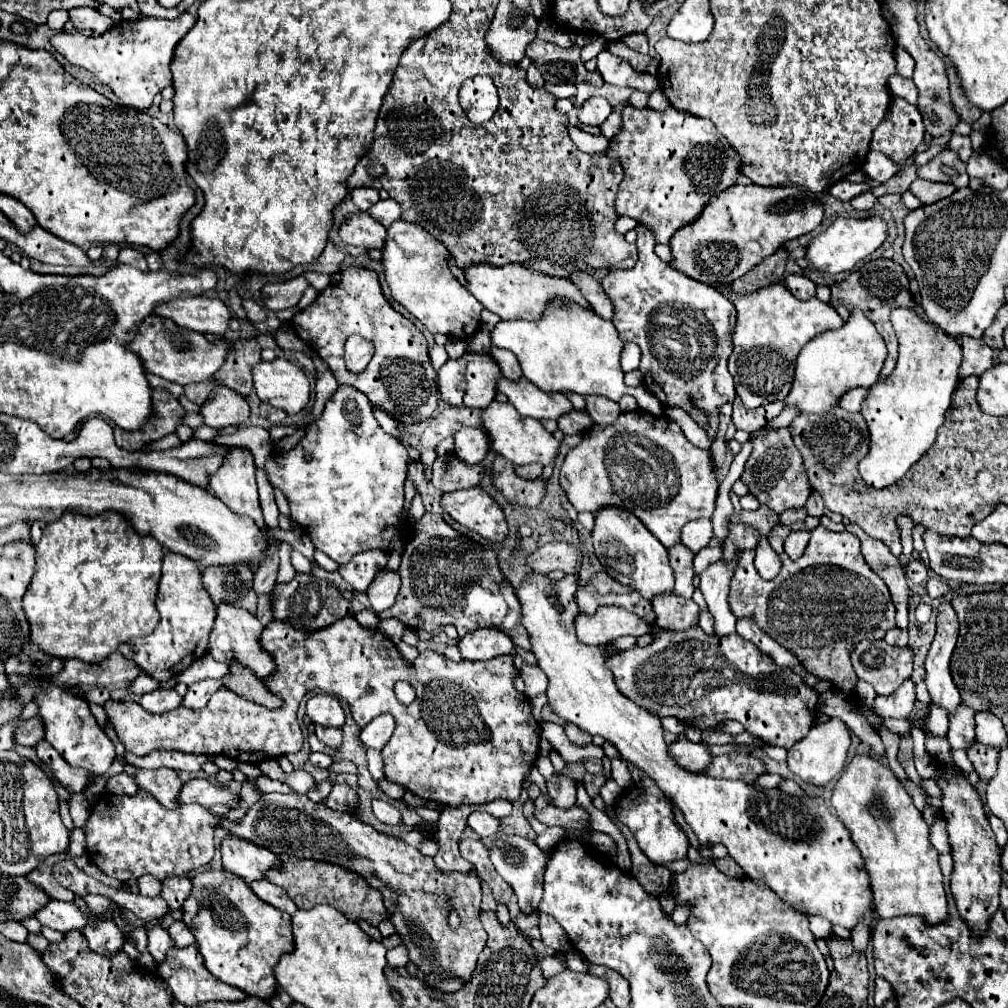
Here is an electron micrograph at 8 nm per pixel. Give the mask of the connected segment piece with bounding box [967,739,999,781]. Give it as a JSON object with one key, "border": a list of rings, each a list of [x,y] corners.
{"border":[[[977,739],[967,749],[967,755],[969,755],[971,761],[973,761],[973,753],[979,753],[979,761],[973,763],[977,773],[979,773],[979,777],[983,781],[989,781],[995,775],[995,771],[997,771],[997,757],[999,757],[999,753],[995,751],[995,747],[983,747]]]}

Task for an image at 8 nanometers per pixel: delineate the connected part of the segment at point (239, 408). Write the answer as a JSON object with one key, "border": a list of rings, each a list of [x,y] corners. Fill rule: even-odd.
{"border":[[[217,387],[207,401],[199,407],[199,415],[203,423],[221,429],[227,425],[239,425],[249,419],[249,405],[247,401],[227,387]]]}

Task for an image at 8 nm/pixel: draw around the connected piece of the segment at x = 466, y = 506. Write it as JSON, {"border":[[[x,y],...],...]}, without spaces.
{"border":[[[479,487],[443,495],[443,509],[459,521],[481,533],[491,543],[501,543],[507,535],[507,521],[501,507]]]}

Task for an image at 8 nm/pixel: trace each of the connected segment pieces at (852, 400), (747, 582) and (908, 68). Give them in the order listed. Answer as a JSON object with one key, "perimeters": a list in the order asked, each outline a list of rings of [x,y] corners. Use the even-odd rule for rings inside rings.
{"perimeters":[[[[865,389],[847,391],[847,395],[843,395],[843,399],[839,399],[839,407],[847,409],[847,411],[859,411],[865,397],[867,397],[867,391]]],[[[743,523],[729,525],[729,533],[723,541],[723,561],[737,559],[729,591],[731,611],[735,617],[751,617],[779,645],[793,651],[805,671],[821,681],[831,681],[833,687],[853,703],[853,709],[877,731],[875,715],[857,699],[857,675],[851,667],[849,655],[861,639],[883,639],[885,633],[895,627],[895,607],[889,589],[865,563],[859,539],[847,531],[835,533],[823,525],[811,529],[805,553],[797,561],[791,561],[783,549],[783,541],[791,531],[803,529],[805,523],[779,523],[771,529],[767,541],[781,559],[781,571],[773,581],[765,581],[753,565],[759,533]]],[[[897,46],[897,49],[895,49],[895,59],[897,59],[897,73],[905,75],[905,77],[911,77],[915,69],[913,57],[903,47]]]]}

